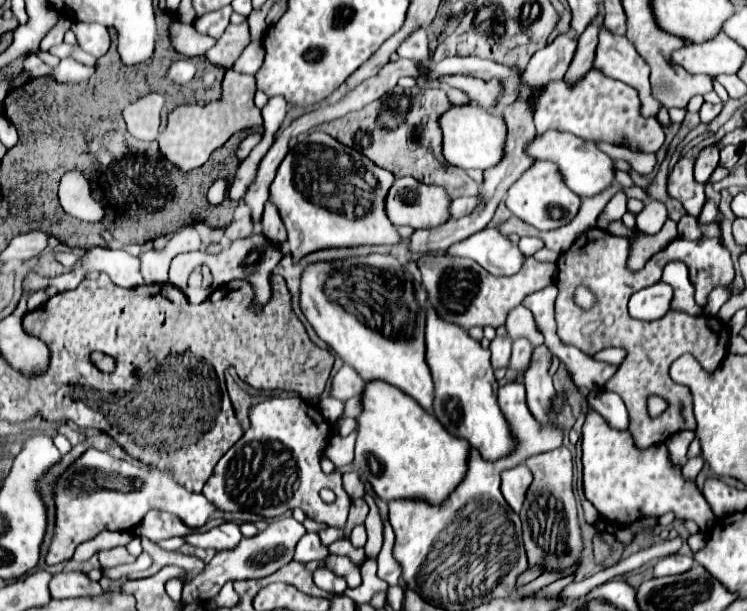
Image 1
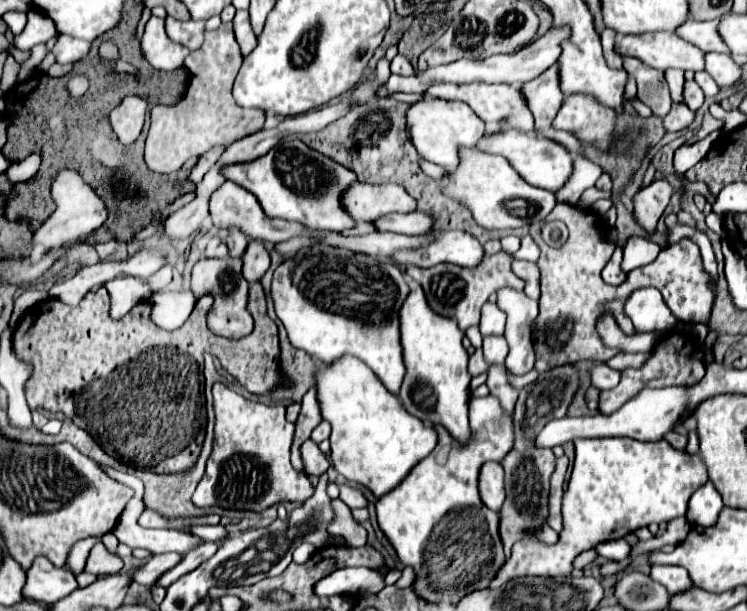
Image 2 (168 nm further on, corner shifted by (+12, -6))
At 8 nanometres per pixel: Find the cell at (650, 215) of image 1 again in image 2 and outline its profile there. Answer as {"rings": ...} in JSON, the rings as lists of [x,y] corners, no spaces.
{"rings":[[[632,235],[626,245],[624,245],[624,259],[622,259],[622,269],[628,273],[636,267],[642,267],[642,265],[648,265],[652,263],[658,253],[660,253],[662,247],[658,247],[656,243],[652,243],[650,239],[646,237],[640,237],[640,235]]]}

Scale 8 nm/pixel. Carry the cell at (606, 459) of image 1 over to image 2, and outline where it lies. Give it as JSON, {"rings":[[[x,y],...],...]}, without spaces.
{"rings":[[[580,437],[574,441],[574,447],[576,447],[576,459],[562,503],[564,529],[560,533],[560,541],[548,547],[538,547],[538,543],[532,541],[518,541],[512,547],[512,557],[498,571],[496,579],[492,579],[490,583],[492,589],[498,589],[500,585],[508,583],[508,579],[516,579],[516,577],[568,575],[572,571],[572,559],[586,549],[594,549],[598,543],[608,539],[622,539],[640,527],[648,527],[650,523],[662,523],[662,521],[672,521],[676,517],[684,517],[690,495],[708,481],[708,473],[700,455],[690,457],[686,451],[674,449],[668,441],[642,443],[626,437],[594,437],[594,439]]]}

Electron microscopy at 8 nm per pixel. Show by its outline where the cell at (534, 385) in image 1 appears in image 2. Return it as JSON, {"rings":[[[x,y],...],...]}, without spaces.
{"rings":[[[502,289],[498,291],[498,307],[508,313],[504,337],[510,351],[506,355],[506,367],[510,375],[518,377],[532,371],[536,363],[532,325],[538,313],[538,301],[528,299],[524,293],[514,289]]]}

